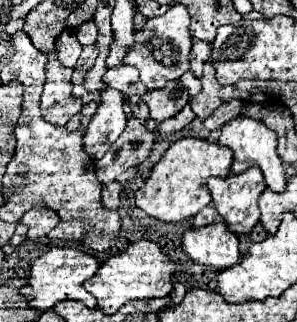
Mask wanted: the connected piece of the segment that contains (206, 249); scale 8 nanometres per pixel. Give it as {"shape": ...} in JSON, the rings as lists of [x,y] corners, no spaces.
{"shape":[[[223,221],[185,231],[183,249],[195,263],[215,269],[227,269],[235,265],[241,257],[239,239],[227,229]]]}

